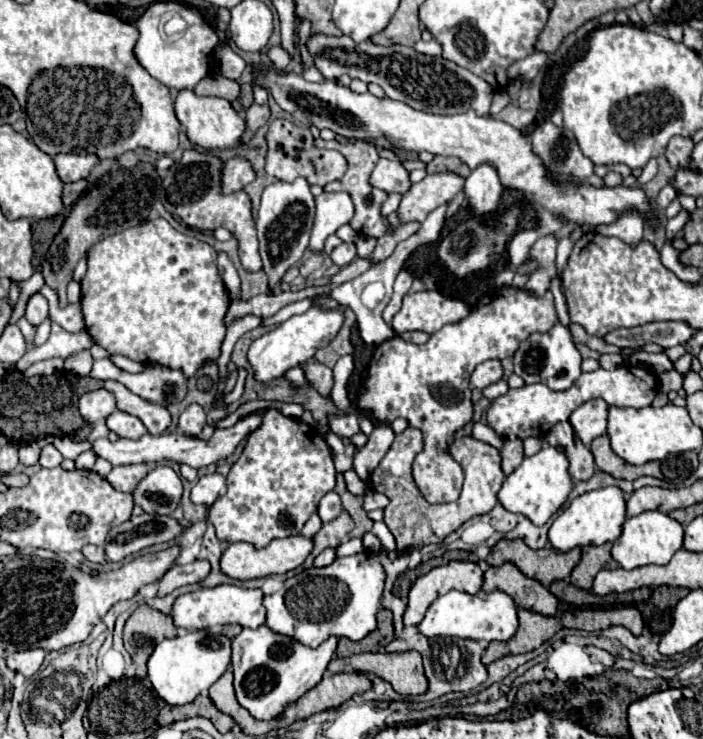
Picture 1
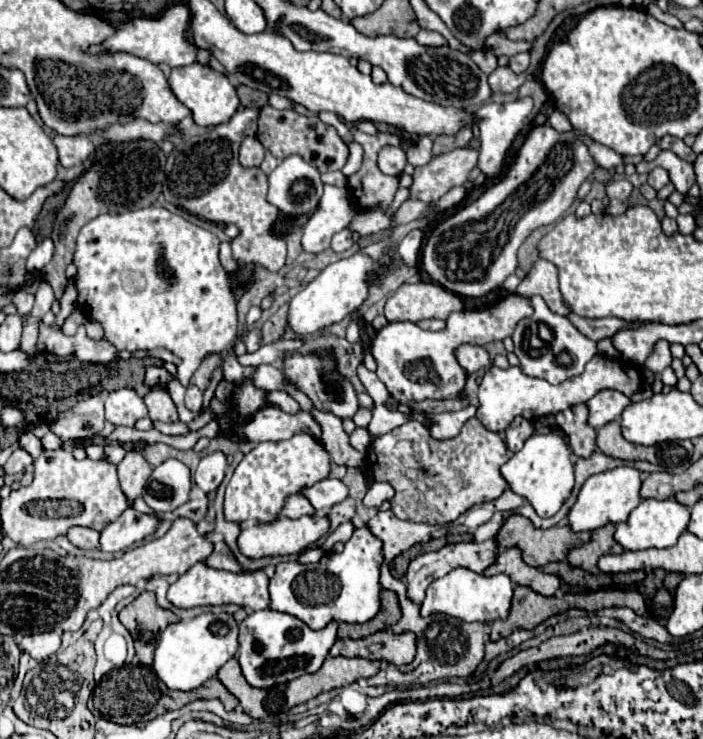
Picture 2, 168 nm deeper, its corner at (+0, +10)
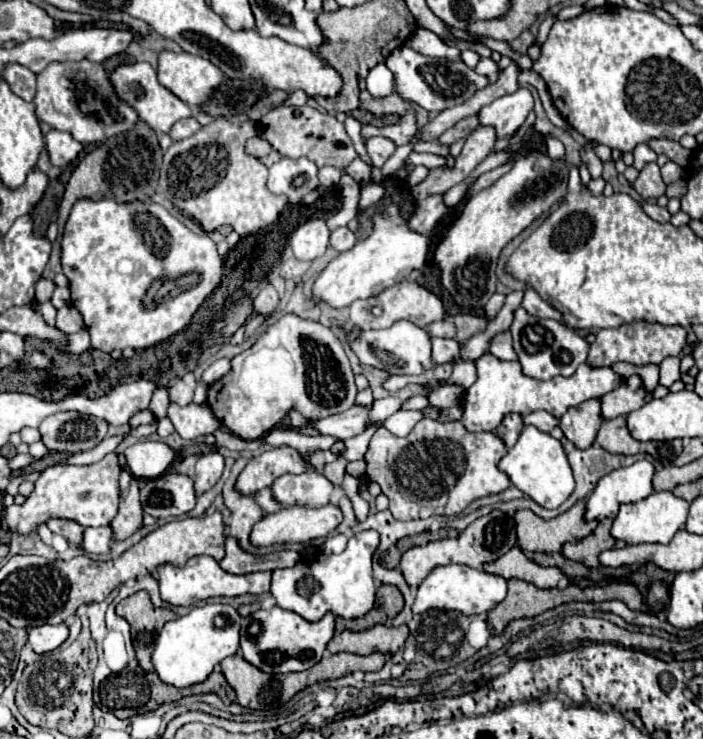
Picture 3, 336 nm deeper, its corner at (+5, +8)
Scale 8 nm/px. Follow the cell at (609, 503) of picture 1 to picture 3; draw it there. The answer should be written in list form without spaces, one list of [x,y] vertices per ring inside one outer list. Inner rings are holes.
[[[647,459],[611,471],[597,483],[593,493],[587,497],[585,519],[613,519],[619,511],[619,505],[635,503],[649,497],[653,493],[653,475],[655,467]]]

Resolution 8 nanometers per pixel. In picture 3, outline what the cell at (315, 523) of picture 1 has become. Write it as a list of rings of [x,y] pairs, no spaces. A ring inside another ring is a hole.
[[[269,487],[259,489],[253,497],[255,497],[257,505],[259,505],[263,511],[267,511],[267,513],[277,513],[277,511],[281,509],[281,505],[273,499],[273,495],[271,495],[271,489],[269,489]]]

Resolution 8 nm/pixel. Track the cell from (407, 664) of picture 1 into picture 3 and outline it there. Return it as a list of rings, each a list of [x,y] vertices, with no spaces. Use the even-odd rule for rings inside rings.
[[[375,625],[365,631],[343,631],[337,633],[329,645],[329,653],[357,653],[357,655],[369,655],[371,651],[381,651],[381,653],[395,653],[407,639],[409,629],[407,625],[399,627],[387,627],[387,625]]]

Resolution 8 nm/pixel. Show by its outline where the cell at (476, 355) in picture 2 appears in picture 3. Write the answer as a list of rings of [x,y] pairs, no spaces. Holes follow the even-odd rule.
[[[431,337],[433,343],[433,361],[435,363],[449,363],[459,357],[459,343],[455,339],[441,339],[441,337]]]

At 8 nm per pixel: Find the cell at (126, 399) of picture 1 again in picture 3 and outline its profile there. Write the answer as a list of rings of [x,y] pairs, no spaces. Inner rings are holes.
[[[171,403],[167,417],[173,421],[175,431],[183,439],[209,435],[221,427],[221,423],[215,419],[211,409],[207,405],[197,405],[197,403],[189,403],[187,407],[179,407],[177,403]]]

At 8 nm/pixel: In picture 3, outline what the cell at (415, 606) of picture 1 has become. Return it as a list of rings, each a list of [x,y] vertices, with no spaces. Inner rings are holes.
[[[495,509],[477,521],[473,521],[465,531],[459,533],[459,537],[453,539],[439,539],[431,541],[421,547],[411,547],[409,551],[403,553],[401,557],[401,571],[411,585],[411,589],[417,589],[419,583],[433,571],[437,565],[447,565],[447,563],[463,563],[475,569],[481,569],[483,563],[495,561],[499,555],[507,553],[511,547],[519,547],[517,543],[517,531],[515,531],[515,521],[507,513]]]

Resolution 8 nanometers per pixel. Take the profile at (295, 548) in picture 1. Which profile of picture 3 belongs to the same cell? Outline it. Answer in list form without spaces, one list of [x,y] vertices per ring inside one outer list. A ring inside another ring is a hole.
[[[327,503],[323,507],[303,507],[303,505],[291,505],[283,507],[281,511],[273,515],[265,515],[251,531],[251,543],[253,545],[277,545],[277,543],[309,543],[317,537],[327,537],[335,527],[343,521],[343,513],[339,505]]]

